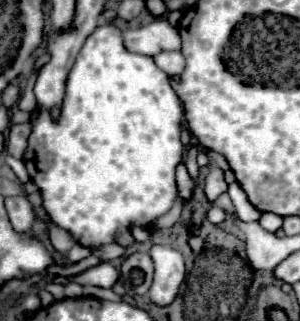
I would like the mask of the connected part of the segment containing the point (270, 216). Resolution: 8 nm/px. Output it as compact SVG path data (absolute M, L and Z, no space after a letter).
M265 212L263 216L261 216L261 226L265 226L265 230L269 230L269 232L277 232L281 226L283 226L283 216L279 216L279 214L273 214L273 212Z

